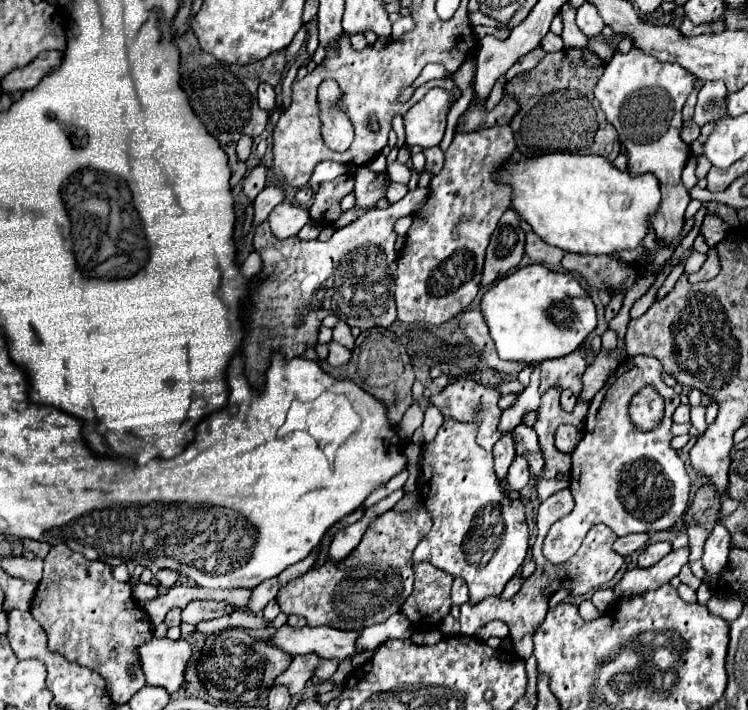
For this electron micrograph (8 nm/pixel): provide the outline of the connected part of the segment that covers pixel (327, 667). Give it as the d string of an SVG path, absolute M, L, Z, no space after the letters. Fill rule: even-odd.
M325 660L325 662L321 662L315 676L319 676L321 680L329 680L335 674L335 670L339 668L339 664L341 664L341 660Z

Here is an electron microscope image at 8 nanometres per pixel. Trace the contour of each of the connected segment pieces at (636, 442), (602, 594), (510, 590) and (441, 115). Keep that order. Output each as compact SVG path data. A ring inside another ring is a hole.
M631 356L617 366L607 378L605 388L601 388L591 400L585 418L585 436L571 454L573 466L569 490L575 498L575 508L569 516L557 520L549 528L543 542L543 556L551 564L563 564L573 558L593 524L603 522L617 536L669 530L687 510L691 480L677 450L671 448L673 412L681 400L673 388L663 382L661 374L663 368L657 358ZM647 384L653 384L665 398L665 418L657 430L639 432L633 428L627 408L631 396Z
M597 590L593 596L591 596L591 602L595 604L597 610L607 610L613 602L613 590Z
M516 575L514 576L505 586L503 592L499 596L503 599L510 599L512 598L521 588L524 579L521 576Z
M433 88L429 90L415 106L411 106L405 116L405 144L407 146L439 146L445 124L447 124L447 114L449 108L453 106L455 98L449 90L445 88Z

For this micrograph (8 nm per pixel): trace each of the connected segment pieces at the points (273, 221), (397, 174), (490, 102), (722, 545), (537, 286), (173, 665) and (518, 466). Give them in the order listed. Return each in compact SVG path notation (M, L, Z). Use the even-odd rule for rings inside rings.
M279 204L271 210L267 218L271 232L281 240L295 236L309 220L311 220L309 210L299 204Z
M397 161L393 162L392 164L387 165L387 172L391 181L408 184L410 180L410 171L406 165L402 165Z
M505 75L501 76L493 86L490 95L487 98L485 107L487 110L492 109L502 99L504 94L504 85L506 84Z
M717 520L717 524L713 524L711 536L705 542L705 552L703 552L703 560L705 562L705 570L715 576L721 570L719 562L727 562L727 554L729 554L729 546L731 546L731 536L729 530Z
M543 264L523 266L517 272L493 282L481 298L481 314L489 326L499 358L527 364L571 354L597 326L595 304L579 282L571 274L547 270ZM559 302L565 302L565 308L571 308L573 312L573 322L567 328L553 324L547 316L547 308Z
M153 638L139 648L147 684L177 692L185 682L185 670L191 662L191 644L183 638Z
M515 456L513 464L509 466L507 480L509 480L511 488L517 490L517 492L527 486L527 482L529 482L529 464L527 464L527 460L523 456Z

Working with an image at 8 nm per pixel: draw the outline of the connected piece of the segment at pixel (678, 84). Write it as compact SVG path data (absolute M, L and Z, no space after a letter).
M631 48L627 54L615 52L595 86L595 98L599 100L605 118L615 126L619 140L627 150L627 170L631 174L653 172L659 178L663 202L653 218L653 230L669 248L673 248L683 232L683 214L691 202L689 192L681 184L681 172L689 158L689 146L681 140L681 108L695 90L695 82L697 76L685 72L679 64L659 62L643 50Z

